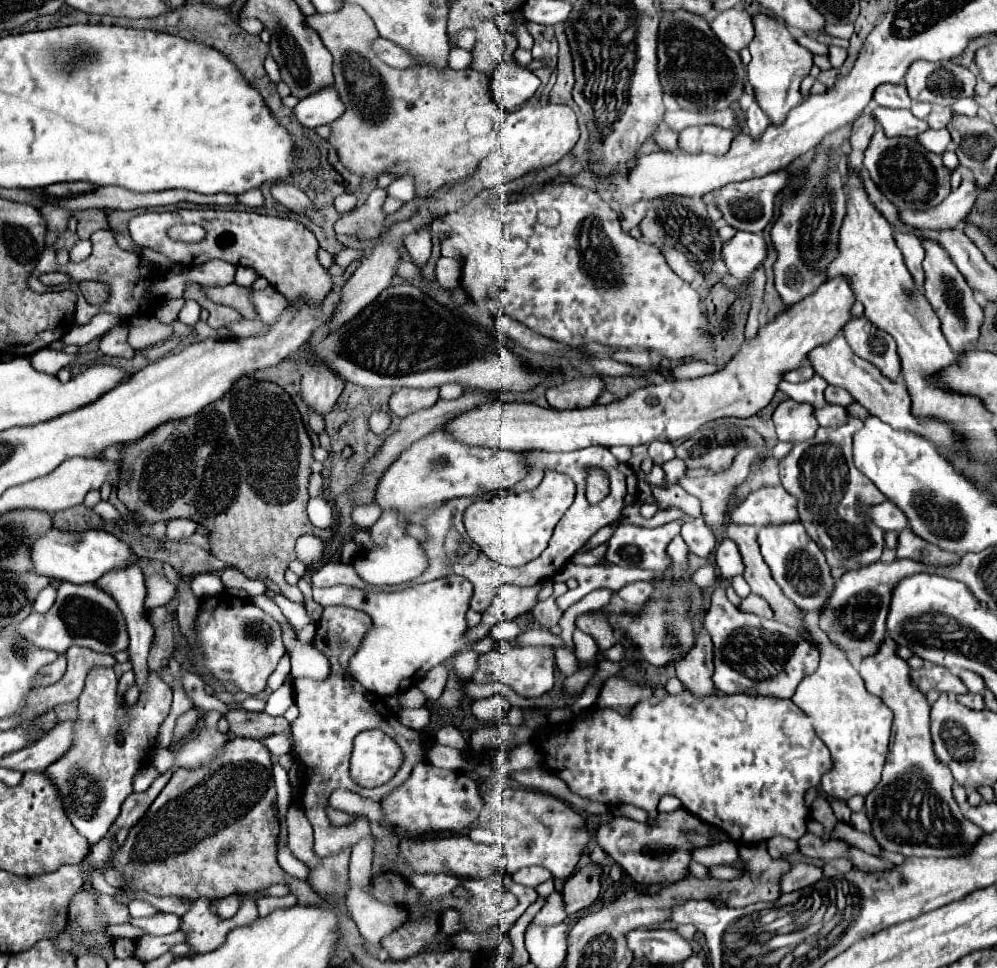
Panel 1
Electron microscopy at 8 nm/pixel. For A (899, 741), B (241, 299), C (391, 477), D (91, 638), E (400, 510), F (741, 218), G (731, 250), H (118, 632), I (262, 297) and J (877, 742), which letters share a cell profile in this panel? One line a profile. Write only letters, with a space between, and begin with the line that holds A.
A
B
C E
D H
F
G
I
J

